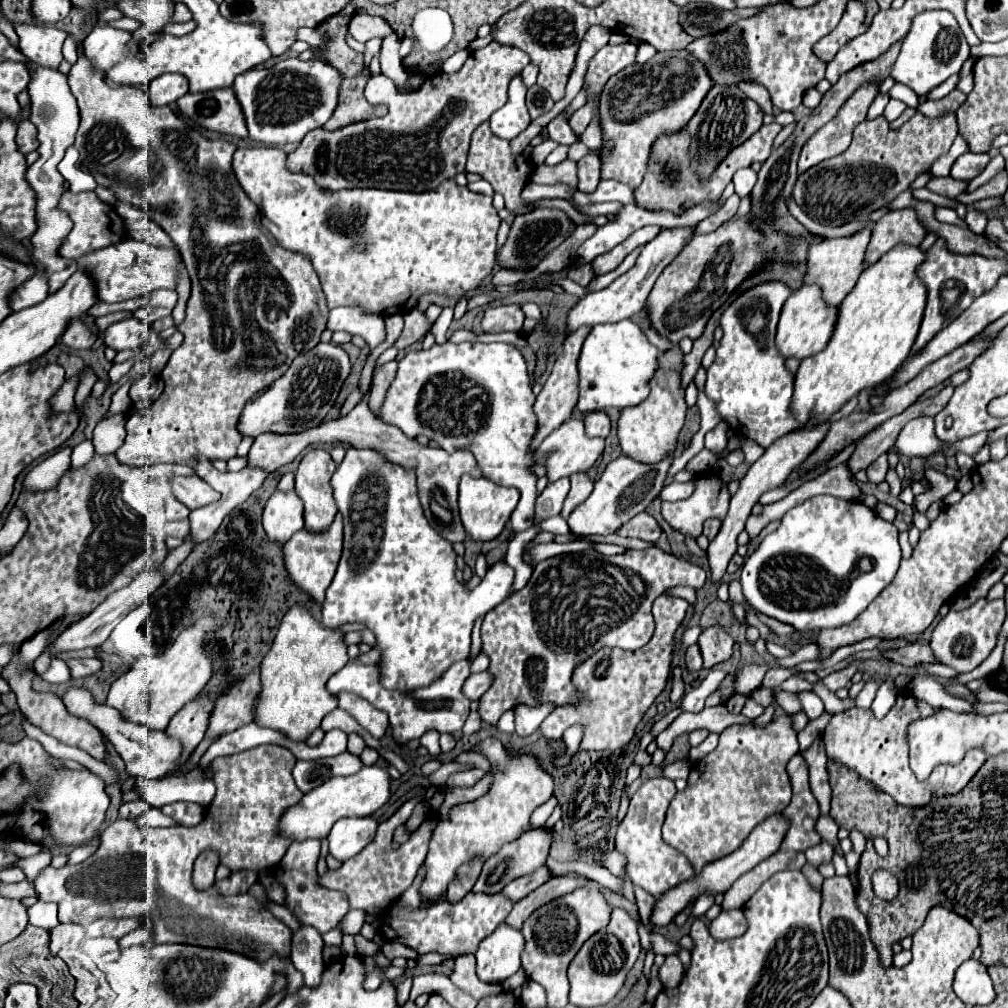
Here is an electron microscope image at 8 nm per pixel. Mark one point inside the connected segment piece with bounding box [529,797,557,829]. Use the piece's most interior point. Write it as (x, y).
(542, 814)

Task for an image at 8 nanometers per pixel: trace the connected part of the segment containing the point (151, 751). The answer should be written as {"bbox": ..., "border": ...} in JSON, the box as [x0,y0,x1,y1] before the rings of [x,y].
{"bbox":[61,687,181,779],"border":[[[71,687],[61,699],[63,699],[65,707],[69,709],[69,713],[89,719],[101,733],[105,733],[109,737],[109,741],[115,745],[117,753],[123,757],[129,775],[143,777],[143,779],[161,779],[163,775],[173,773],[181,767],[181,765],[177,765],[177,759],[181,753],[181,743],[177,739],[169,739],[163,731],[151,731],[143,725],[125,721],[115,709],[111,709],[107,705],[97,705],[87,689]]]}

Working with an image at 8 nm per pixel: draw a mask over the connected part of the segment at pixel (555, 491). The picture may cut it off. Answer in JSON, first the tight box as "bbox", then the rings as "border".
{"bbox":[533,477,569,527],"border":[[[567,477],[557,479],[555,483],[547,485],[545,491],[537,497],[533,525],[537,527],[543,519],[549,519],[549,517],[553,517],[553,515],[559,515],[561,505],[563,505],[567,493],[569,493],[569,479],[567,479]]]}

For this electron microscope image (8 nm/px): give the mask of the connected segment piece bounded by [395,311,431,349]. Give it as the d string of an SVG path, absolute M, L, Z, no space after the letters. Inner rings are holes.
M419 311L419 313L407 313L405 315L405 327L403 327L403 333L401 337L395 341L395 347L397 349L405 349L409 345L413 345L417 339L421 339L427 331L431 329L431 323L427 323L425 315Z

